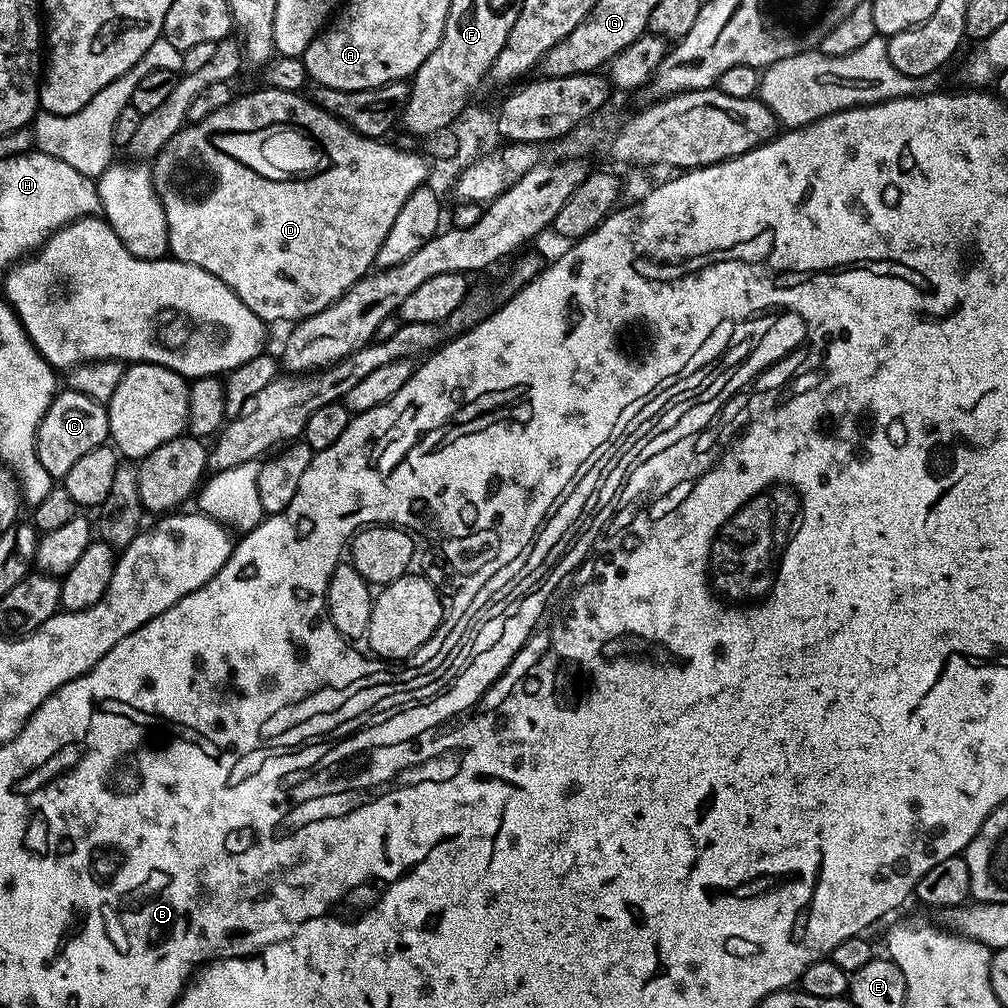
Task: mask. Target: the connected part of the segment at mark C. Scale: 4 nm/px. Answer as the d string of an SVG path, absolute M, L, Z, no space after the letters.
M71 390L57 391L52 405L46 410L36 435L36 457L38 462L54 478L63 478L82 458L109 439L108 409L99 400L91 400L86 394Z

